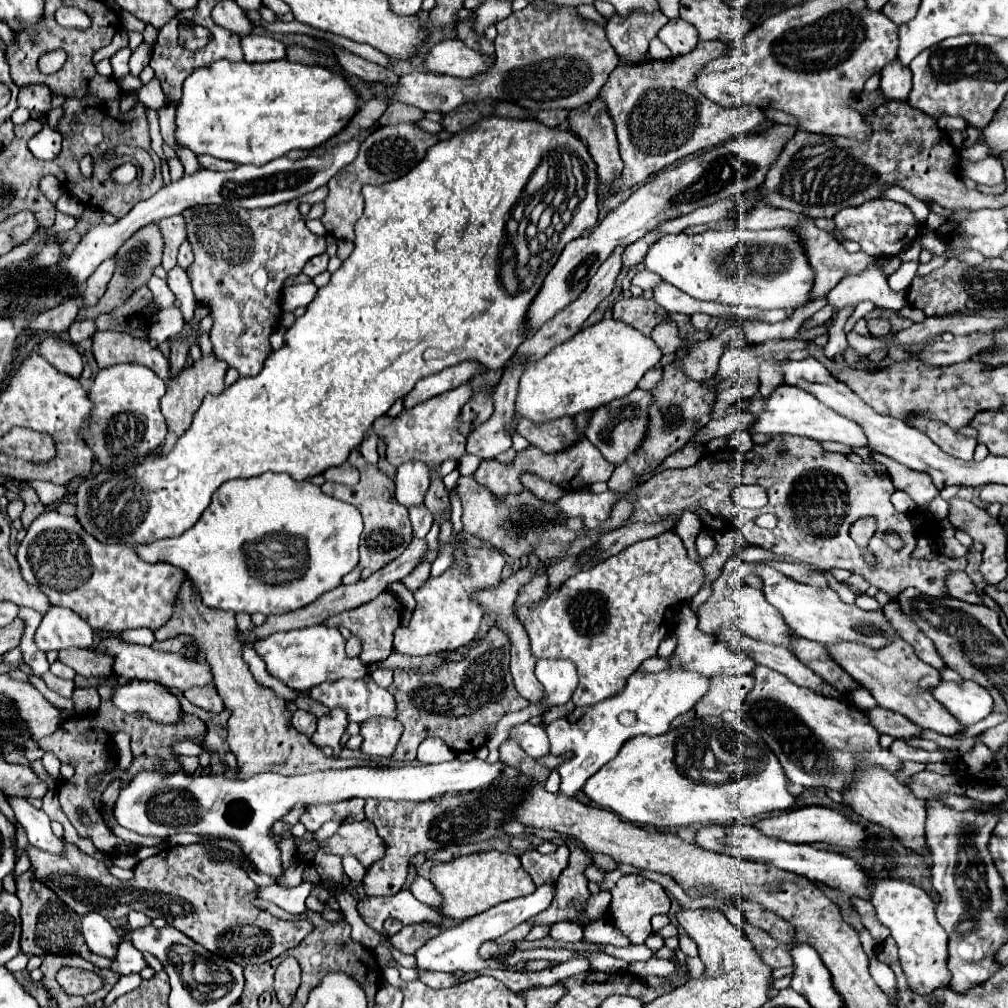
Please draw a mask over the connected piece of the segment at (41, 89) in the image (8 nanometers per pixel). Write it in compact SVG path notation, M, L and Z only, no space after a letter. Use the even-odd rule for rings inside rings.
M44 84L24 86L24 88L20 88L20 94L18 94L18 106L28 108L30 112L34 110L44 116L48 116L48 112L52 110L50 100L52 100L52 92Z

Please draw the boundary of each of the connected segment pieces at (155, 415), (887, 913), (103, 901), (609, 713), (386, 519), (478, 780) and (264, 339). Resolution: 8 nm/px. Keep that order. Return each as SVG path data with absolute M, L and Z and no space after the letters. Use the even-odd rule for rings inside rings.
M116 364L96 374L94 384L90 388L90 400L94 402L94 410L90 416L88 430L84 430L82 434L84 434L86 444L94 450L98 464L108 466L108 468L120 468L122 464L130 464L132 460L140 462L144 454L148 456L164 442L166 432L168 432L164 416L160 412L160 398L164 396L164 392L166 392L164 380L160 380L148 366L142 366L142 364Z
M874 880L872 886L872 906L876 910L878 920L890 930L892 938L900 950L900 966L906 974L908 988L920 996L930 994L942 986L950 984L950 970L948 970L948 934L938 924L934 912L934 900L918 886L906 880Z
M64 842L64 854L48 854L32 844L28 844L24 852L32 864L32 878L44 882L76 914L98 912L104 918L118 920L130 910L138 910L150 918L162 916L170 926L212 954L220 954L220 958L228 958L240 966L270 962L298 946L300 940L312 932L312 924L307 920L283 921L256 910L252 902L257 898L257 886L248 874L234 862L212 862L198 844L172 846L142 860L130 882L114 878L104 862L94 860L68 842Z
M662 670L662 672L634 672L628 678L626 688L596 706L576 708L574 714L558 718L556 722L546 726L550 738L550 752L560 756L564 752L572 752L572 758L566 760L558 774L562 778L560 792L566 796L574 796L586 780L596 774L604 764L608 764L622 744L634 736L660 736L666 734L672 720L696 706L704 694L710 690L710 680L692 670Z
M354 450L348 458L350 464L354 464L360 470L360 482L356 486L344 486L336 482L326 482L322 486L322 492L328 496L334 496L338 500L344 500L348 504L354 504L364 518L364 532L360 538L360 566L372 568L374 572L384 568L388 562L398 558L408 544L412 542L412 524L408 518L408 508L400 506L394 498L394 480L388 478L378 470L378 466L368 464L358 450Z
M480 758L470 762L442 762L434 766L402 766L402 768L346 768L324 770L302 776L280 776L274 772L256 774L248 780L222 776L186 776L186 772L158 774L140 772L130 786L120 790L114 816L120 826L142 836L174 836L178 832L212 834L238 840L246 858L276 882L282 880L284 870L280 850L272 838L272 824L280 820L296 802L342 802L348 798L376 798L376 800L430 800L440 794L470 792L488 786L496 780L506 764L502 760L490 764Z
M322 186L314 192L305 194L292 202L270 206L270 208L228 208L228 206L194 206L192 210L184 210L188 242L194 250L194 262L186 270L192 282L192 290L198 302L210 306L210 316L214 318L214 326L210 330L212 352L228 362L230 368L236 368L240 376L256 376L260 374L264 360L272 354L270 348L270 334L274 326L280 324L282 308L282 284L288 276L296 276L302 272L304 264L326 250L326 240L322 236L312 234L306 228L298 212L298 204L306 202L310 205L324 201L328 195L328 187Z

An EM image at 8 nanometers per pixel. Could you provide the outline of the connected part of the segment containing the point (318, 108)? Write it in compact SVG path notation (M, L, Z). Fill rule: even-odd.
M218 60L210 66L196 68L182 88L182 98L176 106L176 132L178 146L194 154L208 154L220 160L238 164L264 164L284 156L290 150L312 150L328 138L342 132L356 112L358 96L344 76L332 74L320 66L304 66L288 60L274 60L264 64Z

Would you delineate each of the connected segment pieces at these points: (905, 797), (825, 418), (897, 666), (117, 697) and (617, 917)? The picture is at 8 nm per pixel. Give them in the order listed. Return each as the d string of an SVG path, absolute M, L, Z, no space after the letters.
M870 768L870 770L860 770L856 774L856 782L842 794L844 802L848 806L852 806L862 818L880 824L888 830L892 830L892 834L910 850L914 850L916 854L926 854L930 852L928 844L926 844L926 800L916 798L908 786L900 784L894 776L890 776L886 770L878 770L878 768Z
M778 386L770 398L754 396L750 400L750 414L756 416L756 424L750 432L764 432L764 434L796 434L806 436L818 442L840 442L848 448L854 446L868 446L868 438L860 424L844 418L842 414L836 414L832 408L824 406L820 400L816 400L806 390L800 390L796 386Z
M896 640L892 644L888 644L882 650L870 650L864 644L858 642L840 642L834 646L828 646L832 658L836 658L836 662L856 680L860 682L882 708L894 710L902 716L906 716L908 720L916 722L918 726L926 728L926 730L934 730L938 734L944 736L956 736L958 732L964 730L964 726L960 722L956 722L956 718L952 718L952 714L948 714L948 710L944 710L944 706L940 706L940 702L936 702L936 698L932 698L932 686L940 684L940 672L928 664L924 664L912 650L912 646L904 640Z
M130 680L126 686L118 686L114 690L112 702L126 714L142 712L150 716L154 722L168 722L174 724L180 718L180 700L166 692L164 686L156 682L144 680Z
M622 876L612 890L612 902L608 906L608 914L612 920L612 926L618 928L630 944L644 944L644 940L652 934L650 920L656 914L667 914L671 906L671 900L660 884L644 878L644 876Z

